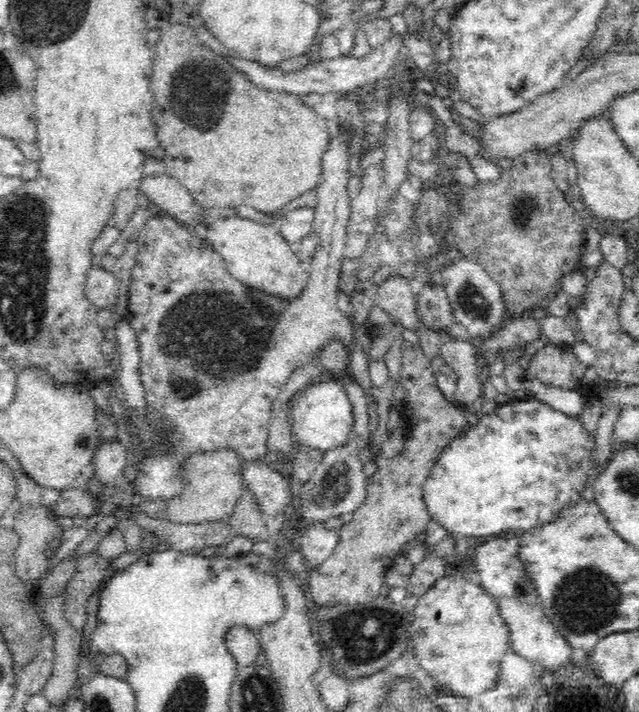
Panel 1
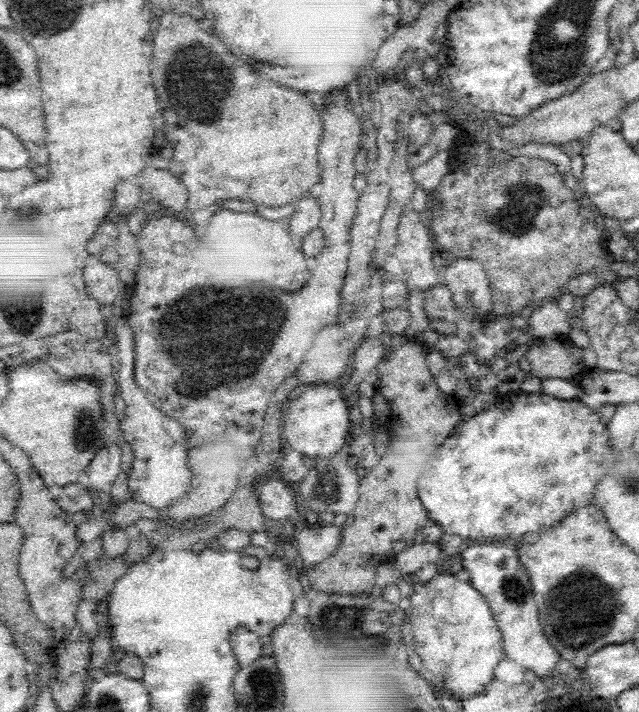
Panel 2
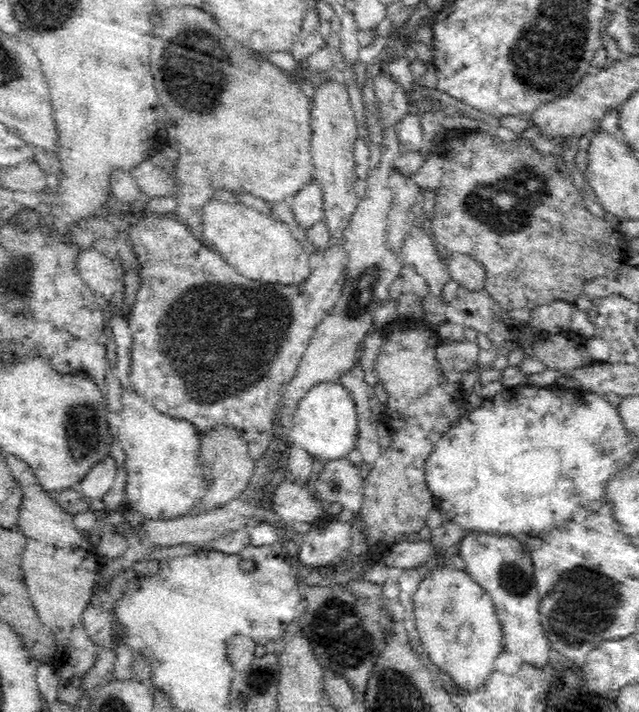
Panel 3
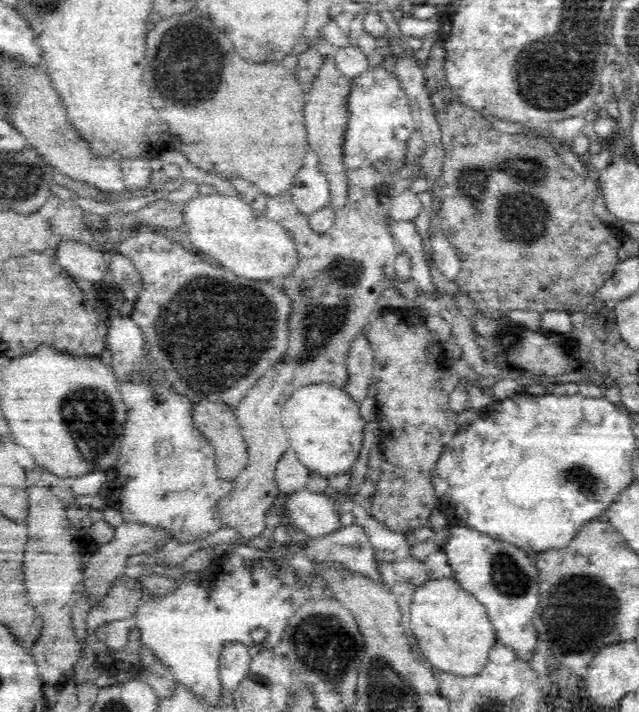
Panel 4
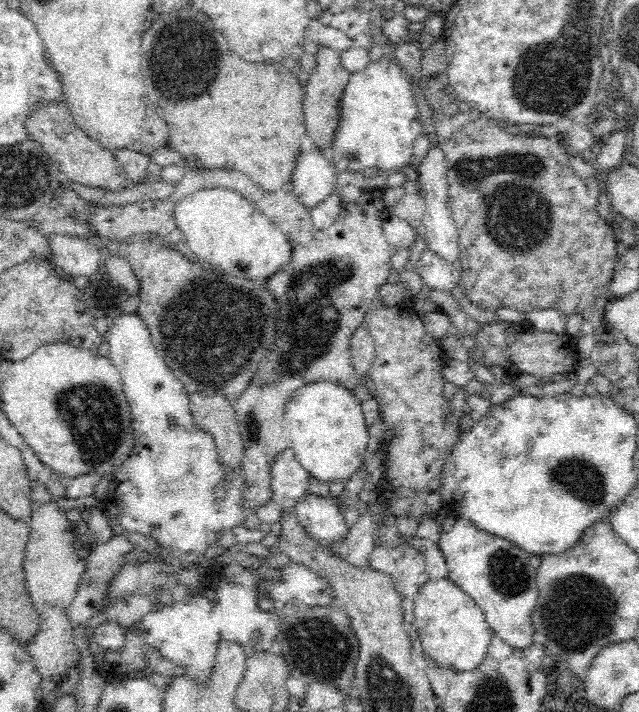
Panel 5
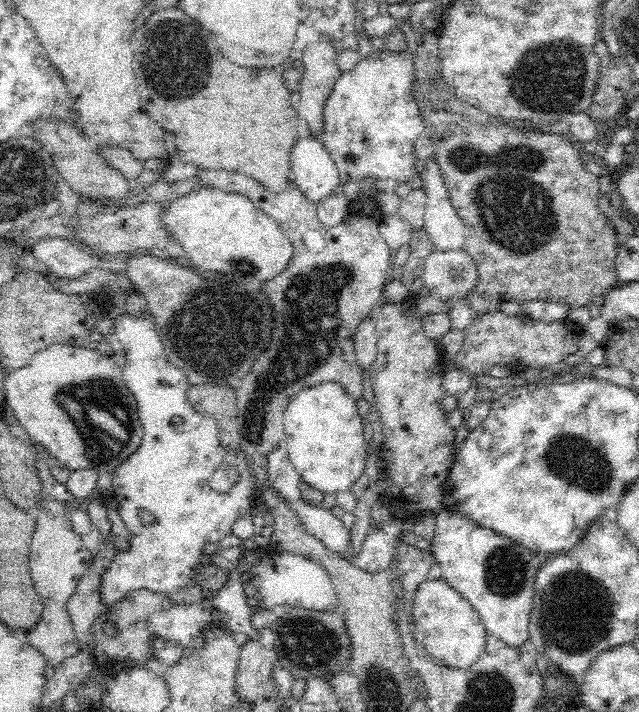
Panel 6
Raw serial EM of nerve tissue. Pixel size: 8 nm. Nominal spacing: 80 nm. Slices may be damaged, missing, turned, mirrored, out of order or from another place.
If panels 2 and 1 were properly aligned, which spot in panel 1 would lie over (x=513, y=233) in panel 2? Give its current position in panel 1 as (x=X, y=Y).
(x=511, y=234)

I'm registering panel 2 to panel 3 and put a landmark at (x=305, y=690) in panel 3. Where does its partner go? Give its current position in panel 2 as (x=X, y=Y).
(x=304, y=692)

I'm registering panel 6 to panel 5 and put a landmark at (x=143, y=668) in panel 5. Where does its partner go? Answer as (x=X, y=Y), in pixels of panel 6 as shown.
(x=143, y=659)

